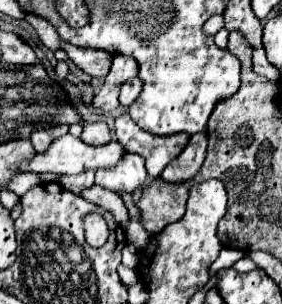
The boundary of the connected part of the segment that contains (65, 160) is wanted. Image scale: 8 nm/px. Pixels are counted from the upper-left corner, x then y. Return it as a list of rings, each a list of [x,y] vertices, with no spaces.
[[[63,135],[63,137],[57,137],[55,141],[51,141],[51,145],[47,147],[47,151],[43,153],[35,153],[35,157],[27,159],[27,161],[21,161],[19,163],[19,173],[55,173],[55,175],[73,175],[73,173],[83,173],[85,169],[101,169],[101,167],[113,167],[121,157],[123,157],[125,149],[117,143],[117,141],[111,141],[103,147],[91,147],[91,145],[85,145],[81,139],[73,137],[73,135]]]

